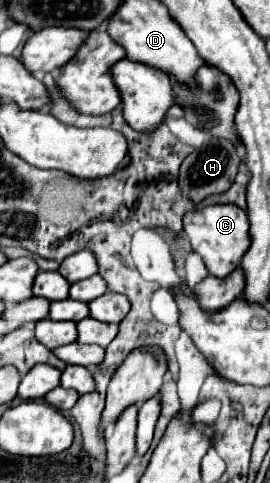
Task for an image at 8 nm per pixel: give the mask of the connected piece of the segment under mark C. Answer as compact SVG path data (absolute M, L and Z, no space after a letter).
M215 203L215 205L205 205L201 209L187 211L183 217L183 231L193 251L201 255L207 271L219 279L227 277L233 269L237 269L237 265L241 263L241 257L249 249L247 213L233 203Z

